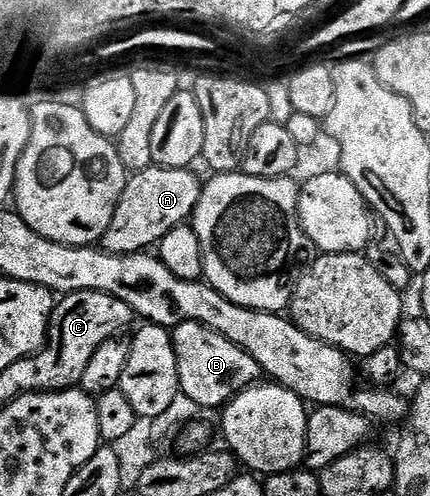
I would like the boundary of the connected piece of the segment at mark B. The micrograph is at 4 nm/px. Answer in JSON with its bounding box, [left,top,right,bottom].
[172,321,263,410]

